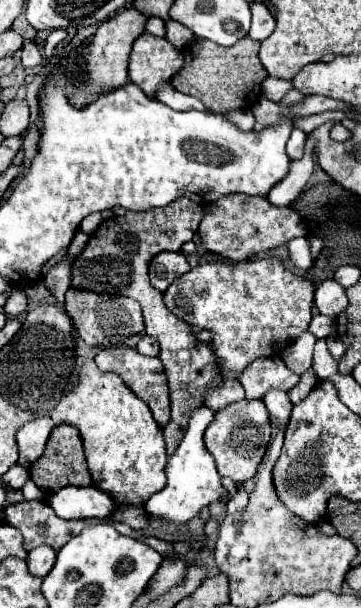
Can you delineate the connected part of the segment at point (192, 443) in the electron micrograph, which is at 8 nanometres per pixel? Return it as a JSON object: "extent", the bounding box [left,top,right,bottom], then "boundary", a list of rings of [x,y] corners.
{"extent":[145,406,227,524],"boundary":[[[207,406],[197,408],[193,412],[187,432],[183,436],[183,442],[179,444],[175,454],[169,456],[169,460],[167,460],[167,470],[165,470],[167,472],[167,486],[161,492],[153,494],[145,504],[145,510],[147,510],[147,514],[153,514],[151,516],[153,520],[165,520],[165,522],[173,522],[173,524],[187,524],[203,508],[207,508],[211,502],[215,502],[223,494],[227,494],[227,490],[221,484],[221,476],[217,474],[215,460],[203,444],[203,434],[205,434],[207,426],[213,422],[213,416],[215,416],[215,412],[209,410]]]}

